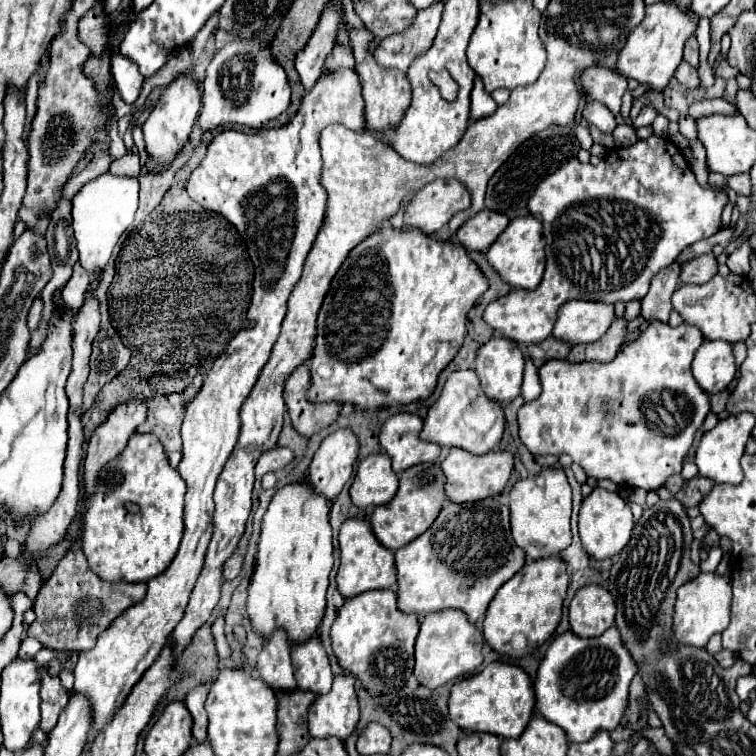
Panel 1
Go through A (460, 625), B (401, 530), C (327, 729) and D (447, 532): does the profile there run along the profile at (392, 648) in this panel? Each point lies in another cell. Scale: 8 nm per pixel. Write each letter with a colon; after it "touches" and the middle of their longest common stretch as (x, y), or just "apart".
A: touches (414, 646)
B: apart
C: touches (353, 676)
D: touches (401, 609)

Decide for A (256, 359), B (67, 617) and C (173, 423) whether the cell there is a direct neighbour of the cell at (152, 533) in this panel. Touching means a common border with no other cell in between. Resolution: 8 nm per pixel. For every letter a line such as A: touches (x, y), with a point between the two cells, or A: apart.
A: touches (183, 525)
B: touches (97, 574)
C: touches (157, 438)

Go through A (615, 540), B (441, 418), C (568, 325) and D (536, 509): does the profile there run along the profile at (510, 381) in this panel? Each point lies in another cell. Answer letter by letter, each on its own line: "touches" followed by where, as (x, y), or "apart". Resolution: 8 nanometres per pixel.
A: apart
B: touches (484, 390)
C: apart
D: apart

